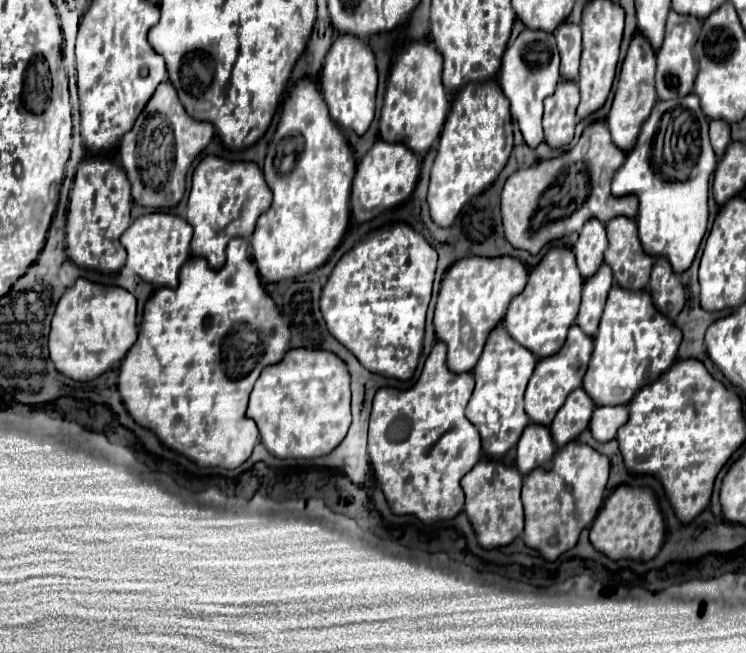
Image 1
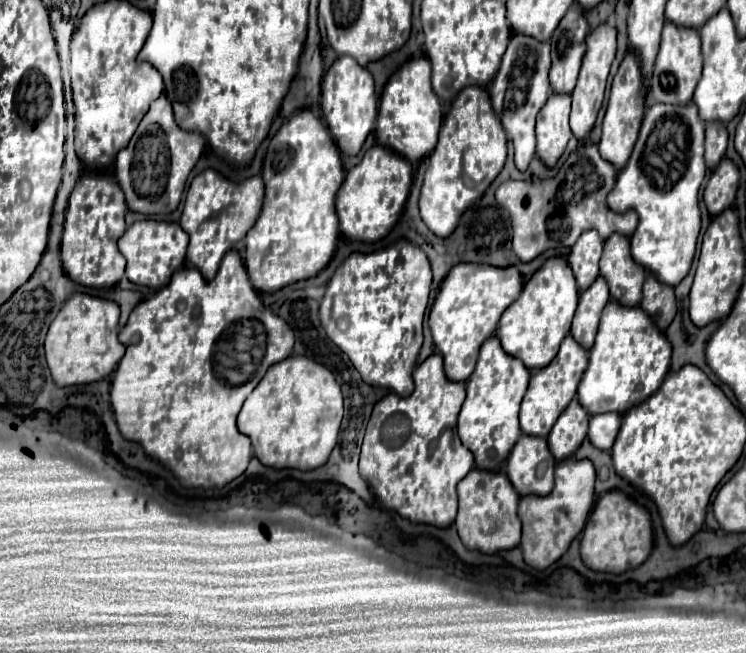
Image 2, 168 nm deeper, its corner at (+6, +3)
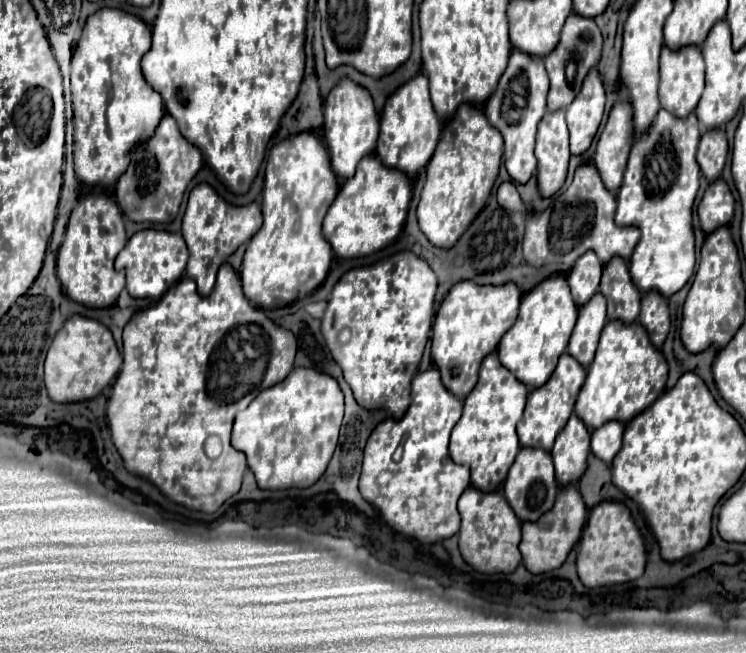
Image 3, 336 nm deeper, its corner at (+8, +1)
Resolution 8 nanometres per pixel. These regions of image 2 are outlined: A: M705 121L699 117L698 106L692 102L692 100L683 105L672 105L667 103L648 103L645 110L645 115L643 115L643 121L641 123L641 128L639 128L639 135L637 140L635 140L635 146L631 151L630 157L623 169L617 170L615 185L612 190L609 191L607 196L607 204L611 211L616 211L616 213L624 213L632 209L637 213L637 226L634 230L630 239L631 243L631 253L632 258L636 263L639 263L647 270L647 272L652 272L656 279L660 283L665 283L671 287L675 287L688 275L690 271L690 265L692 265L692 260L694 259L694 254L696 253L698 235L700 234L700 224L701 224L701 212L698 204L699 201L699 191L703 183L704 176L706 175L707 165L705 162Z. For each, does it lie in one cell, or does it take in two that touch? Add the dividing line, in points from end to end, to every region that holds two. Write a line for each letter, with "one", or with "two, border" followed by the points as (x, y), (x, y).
A: one

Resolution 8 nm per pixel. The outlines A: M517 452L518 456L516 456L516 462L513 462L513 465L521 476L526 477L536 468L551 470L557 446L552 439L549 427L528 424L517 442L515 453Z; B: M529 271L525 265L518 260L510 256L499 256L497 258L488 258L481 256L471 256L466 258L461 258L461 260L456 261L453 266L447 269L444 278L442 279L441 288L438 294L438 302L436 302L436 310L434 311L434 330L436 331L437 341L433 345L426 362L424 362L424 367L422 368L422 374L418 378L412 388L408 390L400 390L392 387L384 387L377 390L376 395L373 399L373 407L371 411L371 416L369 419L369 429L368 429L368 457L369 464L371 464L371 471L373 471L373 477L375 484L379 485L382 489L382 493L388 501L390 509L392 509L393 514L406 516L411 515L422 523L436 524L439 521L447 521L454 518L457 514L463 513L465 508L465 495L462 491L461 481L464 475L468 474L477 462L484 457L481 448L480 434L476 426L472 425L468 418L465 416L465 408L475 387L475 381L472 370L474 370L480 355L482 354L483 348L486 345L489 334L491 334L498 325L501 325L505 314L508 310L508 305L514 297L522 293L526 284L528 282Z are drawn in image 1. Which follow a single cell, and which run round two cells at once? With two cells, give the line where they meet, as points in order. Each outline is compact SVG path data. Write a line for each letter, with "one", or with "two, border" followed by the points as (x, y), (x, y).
A: one
B: two, border (437, 341), (440, 340), (445, 345), (446, 364), (452, 371), (455, 373), (470, 373)

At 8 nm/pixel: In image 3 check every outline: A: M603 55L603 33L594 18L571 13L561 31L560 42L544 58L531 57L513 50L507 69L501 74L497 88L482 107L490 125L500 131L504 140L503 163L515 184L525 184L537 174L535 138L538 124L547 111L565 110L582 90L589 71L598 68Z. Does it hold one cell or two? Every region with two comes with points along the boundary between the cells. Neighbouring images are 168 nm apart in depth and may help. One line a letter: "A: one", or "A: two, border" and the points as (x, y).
A: two, border (543, 58), (544, 68), (548, 77), (546, 93), (547, 110)

